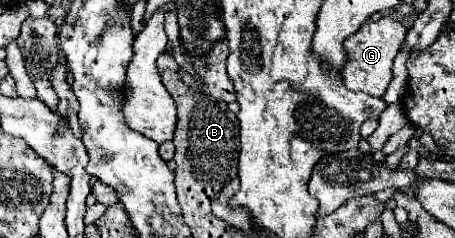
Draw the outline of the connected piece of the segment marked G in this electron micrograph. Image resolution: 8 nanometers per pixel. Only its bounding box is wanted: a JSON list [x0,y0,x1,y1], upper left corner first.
[343,16,407,96]

